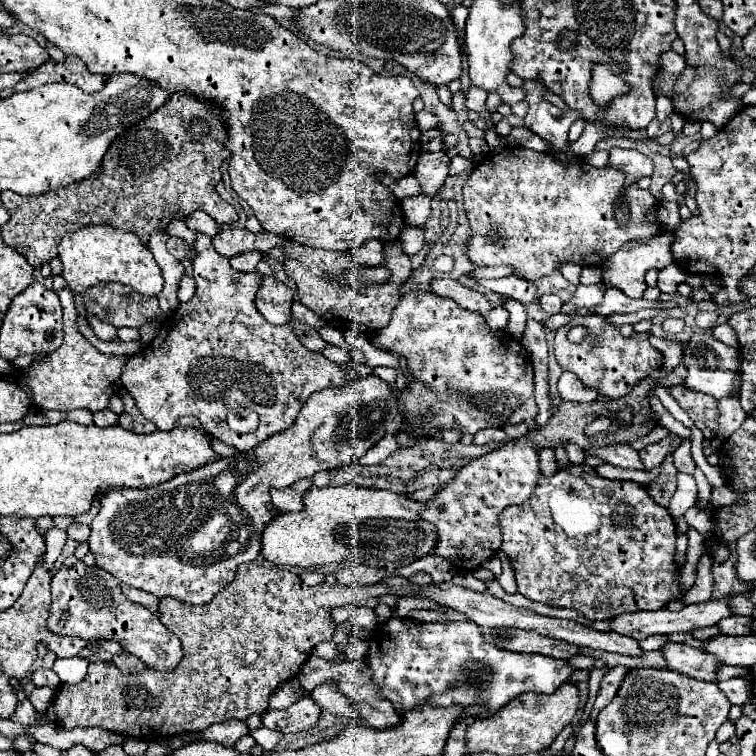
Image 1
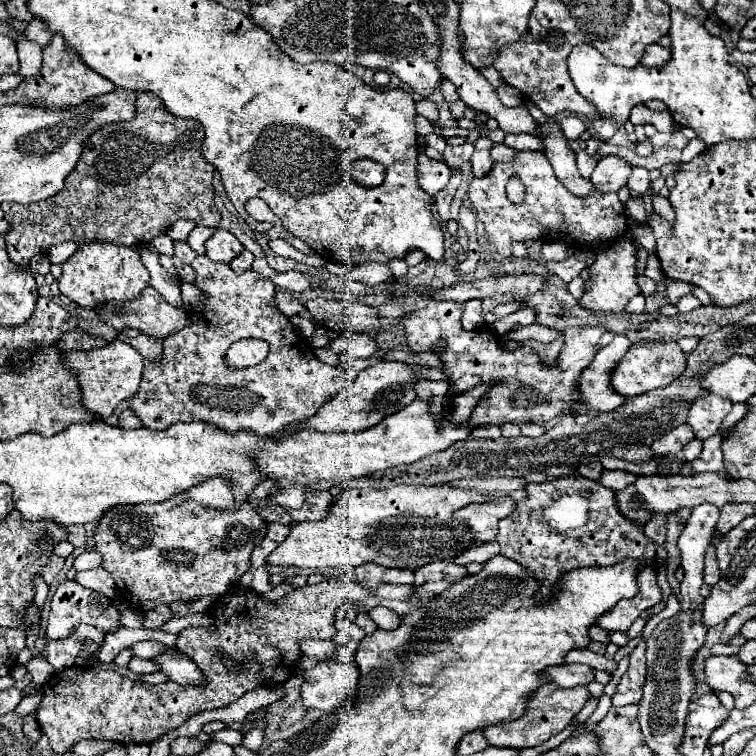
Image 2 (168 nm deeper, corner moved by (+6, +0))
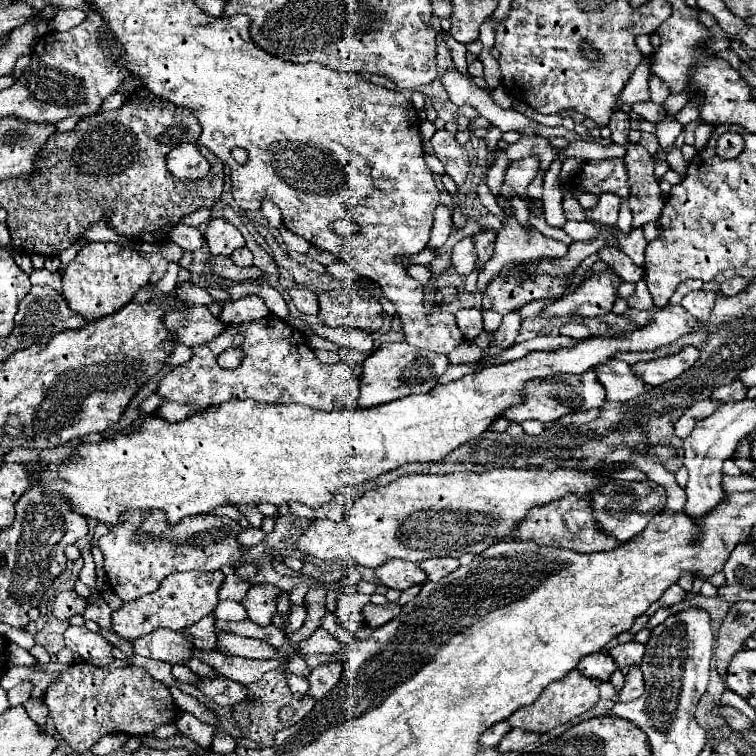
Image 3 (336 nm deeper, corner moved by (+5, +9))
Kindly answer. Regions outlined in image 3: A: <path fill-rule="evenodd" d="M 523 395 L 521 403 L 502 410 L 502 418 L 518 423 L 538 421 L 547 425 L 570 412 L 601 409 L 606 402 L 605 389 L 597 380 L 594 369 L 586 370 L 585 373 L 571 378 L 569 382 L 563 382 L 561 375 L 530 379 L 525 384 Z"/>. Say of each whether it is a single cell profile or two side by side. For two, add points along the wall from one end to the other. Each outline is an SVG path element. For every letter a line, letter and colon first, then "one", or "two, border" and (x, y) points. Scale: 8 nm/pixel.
A: one

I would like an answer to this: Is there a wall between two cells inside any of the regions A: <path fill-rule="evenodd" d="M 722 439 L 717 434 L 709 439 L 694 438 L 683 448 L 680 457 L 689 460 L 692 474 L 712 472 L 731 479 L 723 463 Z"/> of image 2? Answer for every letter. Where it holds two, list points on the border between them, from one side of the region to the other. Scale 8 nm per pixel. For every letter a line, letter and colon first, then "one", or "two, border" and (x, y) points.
A: two, border (705, 440), (699, 454), (696, 457), (687, 459)

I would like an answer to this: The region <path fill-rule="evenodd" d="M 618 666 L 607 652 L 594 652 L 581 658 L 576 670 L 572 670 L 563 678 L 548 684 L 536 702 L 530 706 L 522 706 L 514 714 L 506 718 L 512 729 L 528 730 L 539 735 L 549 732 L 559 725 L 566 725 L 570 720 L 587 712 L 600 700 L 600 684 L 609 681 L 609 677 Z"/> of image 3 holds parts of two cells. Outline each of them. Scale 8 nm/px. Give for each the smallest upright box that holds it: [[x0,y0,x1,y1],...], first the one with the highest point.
[[576,651,618,681],[506,669,601,735]]

